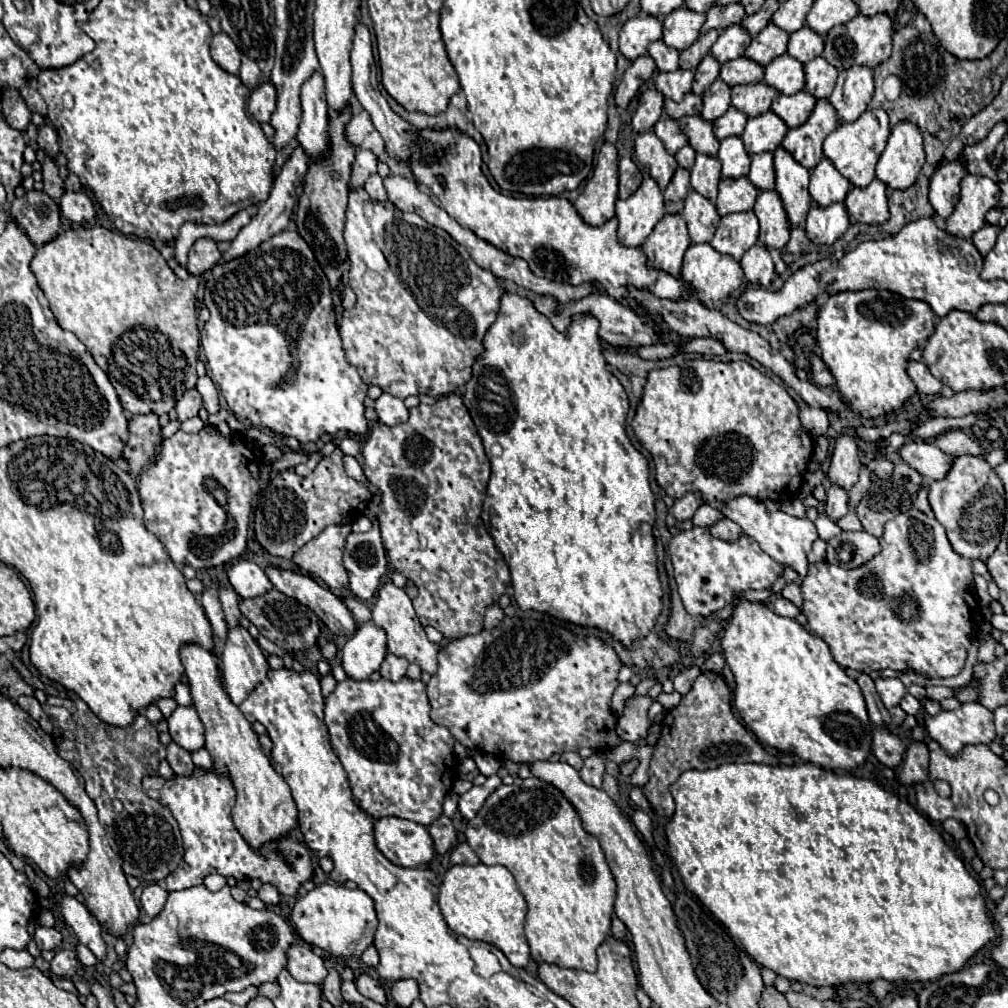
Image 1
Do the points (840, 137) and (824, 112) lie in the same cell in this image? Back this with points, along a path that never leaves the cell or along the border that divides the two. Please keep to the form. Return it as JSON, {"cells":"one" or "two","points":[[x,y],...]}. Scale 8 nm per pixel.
{"cells":"two","points":[[824,157],[823,142],[841,122]]}

